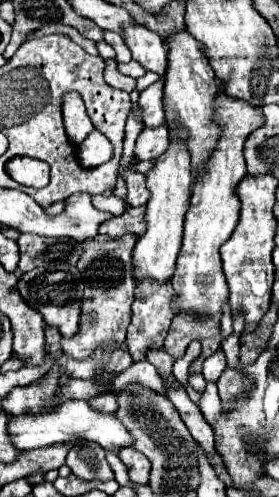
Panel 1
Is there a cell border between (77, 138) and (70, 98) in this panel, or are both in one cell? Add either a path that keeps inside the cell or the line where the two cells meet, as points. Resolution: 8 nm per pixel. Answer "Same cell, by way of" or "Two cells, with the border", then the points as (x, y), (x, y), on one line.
Same cell, by way of (75, 118)

